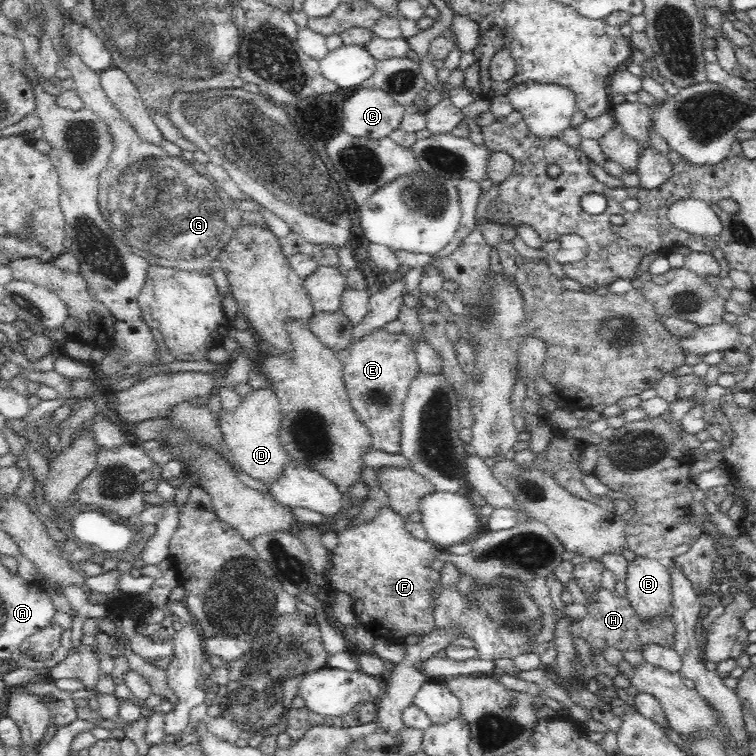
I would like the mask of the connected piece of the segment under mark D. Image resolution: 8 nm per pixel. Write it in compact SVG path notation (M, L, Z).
M271 388L254 389L250 396L242 397L242 404L238 408L234 408L232 412L226 412L224 409L220 414L220 428L222 428L224 442L241 470L256 480L271 483L282 474L284 464L289 458L279 437L283 417L279 398Z

